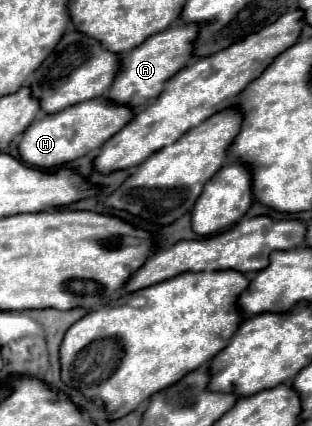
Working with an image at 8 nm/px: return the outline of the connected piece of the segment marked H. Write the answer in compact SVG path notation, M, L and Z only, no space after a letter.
M102 96L68 106L66 110L60 110L56 114L42 114L30 124L30 128L24 132L24 138L18 144L22 162L36 168L54 168L60 164L68 164L100 148L122 126L126 126L126 122L134 118L134 114L136 110L122 110L118 102L114 102L114 106L106 106L106 102L102 102Z

